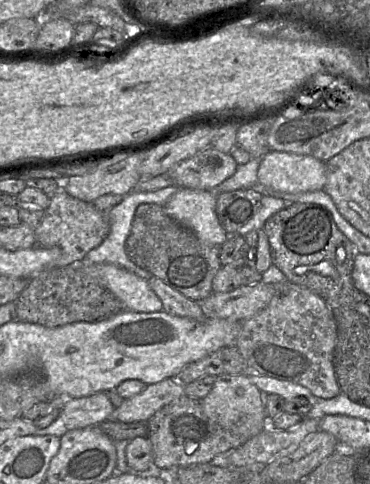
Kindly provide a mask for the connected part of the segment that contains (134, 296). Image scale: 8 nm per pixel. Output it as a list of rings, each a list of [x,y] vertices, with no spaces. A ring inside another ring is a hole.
[[[114,264],[83,265],[82,268],[109,289],[126,310],[142,313],[163,310],[160,298],[147,280],[135,273]]]

